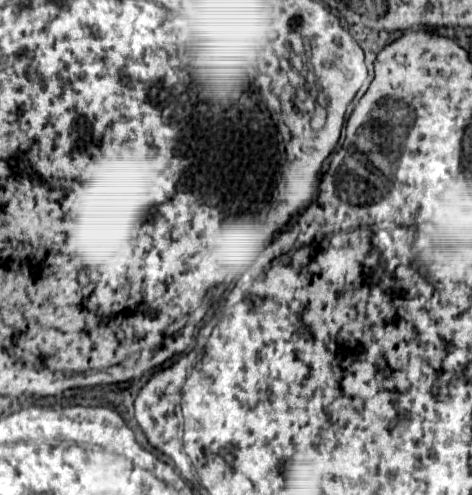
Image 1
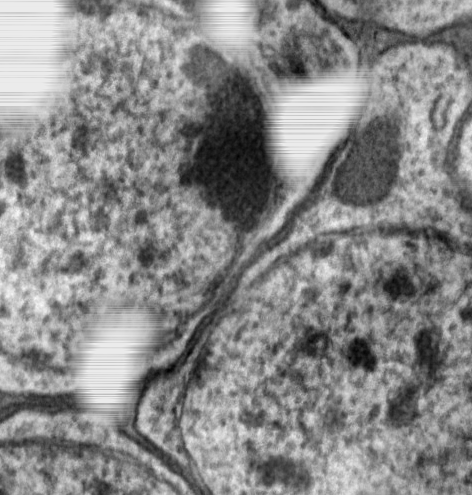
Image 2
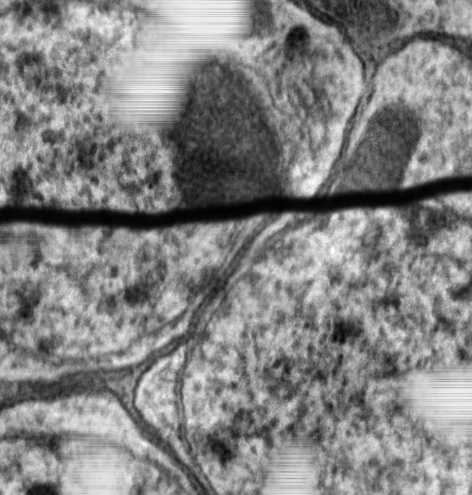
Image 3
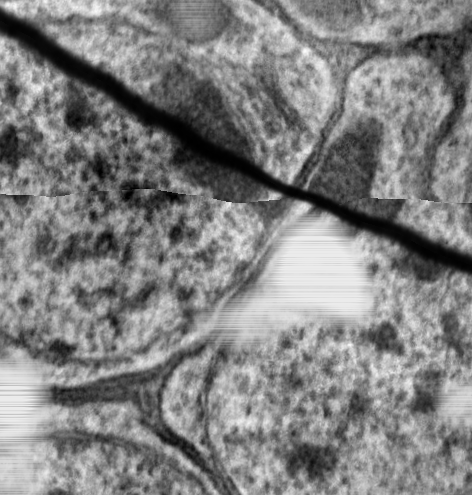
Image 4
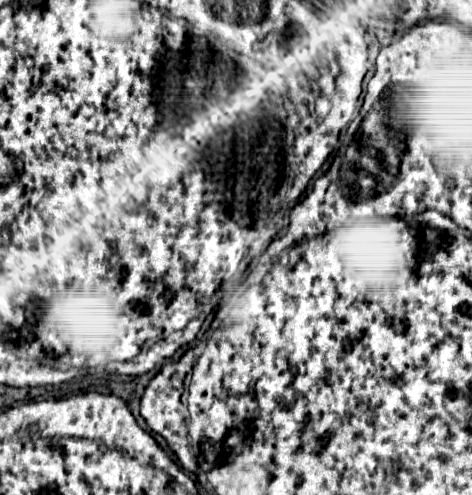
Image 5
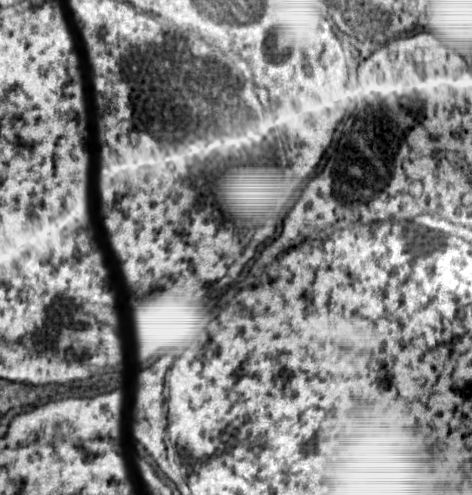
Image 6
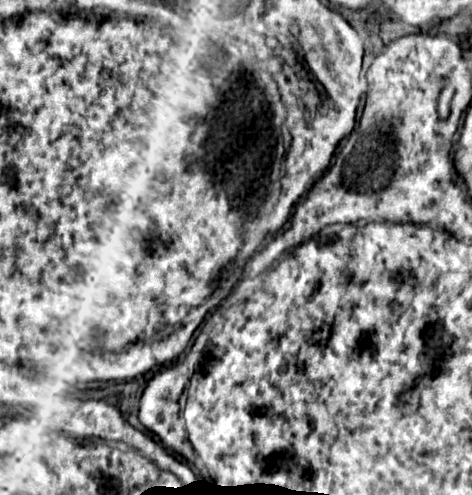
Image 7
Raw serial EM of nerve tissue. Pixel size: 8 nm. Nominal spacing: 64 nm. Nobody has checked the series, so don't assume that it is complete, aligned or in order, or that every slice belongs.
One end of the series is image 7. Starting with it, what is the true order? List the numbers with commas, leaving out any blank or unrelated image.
7, 2, 4, 1, 3, 5, 6

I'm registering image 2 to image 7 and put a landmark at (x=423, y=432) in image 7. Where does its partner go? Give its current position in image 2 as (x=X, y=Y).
(x=419, y=441)

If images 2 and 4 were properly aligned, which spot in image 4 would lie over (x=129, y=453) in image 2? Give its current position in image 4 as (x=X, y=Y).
(x=151, y=446)

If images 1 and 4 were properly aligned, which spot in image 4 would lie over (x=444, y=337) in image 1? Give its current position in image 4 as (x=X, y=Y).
(x=471, y=319)

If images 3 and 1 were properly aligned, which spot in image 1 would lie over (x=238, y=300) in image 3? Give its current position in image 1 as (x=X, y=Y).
(x=239, y=316)

